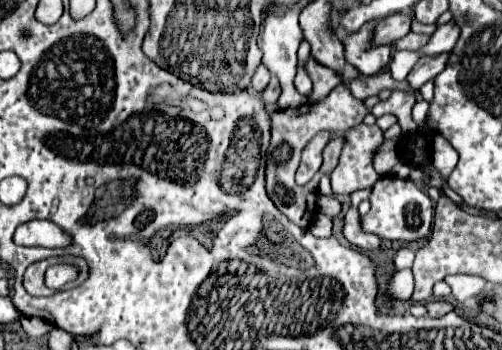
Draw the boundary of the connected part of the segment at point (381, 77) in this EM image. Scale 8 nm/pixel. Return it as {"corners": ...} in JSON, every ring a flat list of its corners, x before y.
{"corners":[[382,71,378,75,372,77,358,77,354,81,350,81,350,91,352,95,360,100,365,100,366,97,377,96,380,91,390,89,390,91,408,91,414,93,408,81,396,81,390,71]]}

